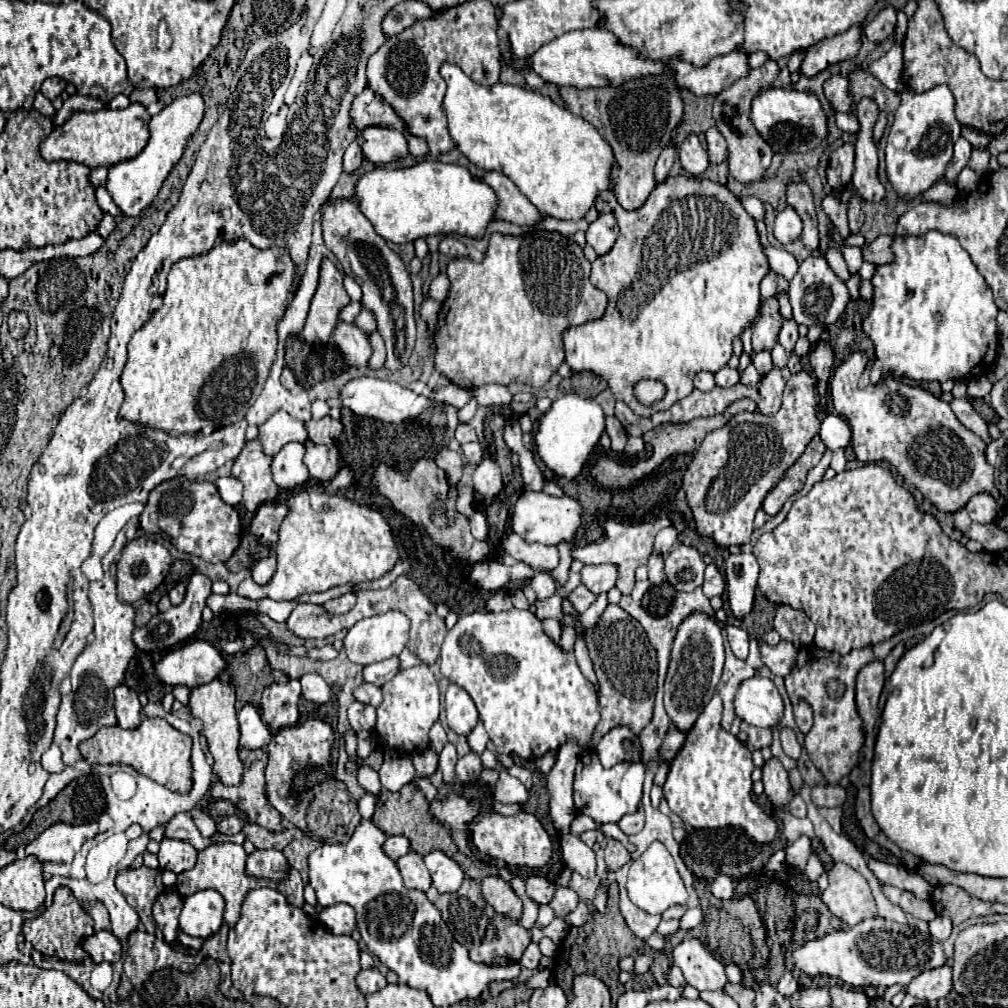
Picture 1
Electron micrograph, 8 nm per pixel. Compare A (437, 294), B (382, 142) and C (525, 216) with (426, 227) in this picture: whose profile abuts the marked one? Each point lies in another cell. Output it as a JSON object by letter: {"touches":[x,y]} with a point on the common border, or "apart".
{"A":"apart","B":{"touches":[382,165]},"C":{"touches":[495,194]}}

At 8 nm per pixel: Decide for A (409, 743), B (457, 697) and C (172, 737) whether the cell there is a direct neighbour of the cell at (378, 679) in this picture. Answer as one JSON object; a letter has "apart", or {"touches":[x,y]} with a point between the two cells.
{"A":{"touches":[390,679]},"B":"apart","C":"apart"}

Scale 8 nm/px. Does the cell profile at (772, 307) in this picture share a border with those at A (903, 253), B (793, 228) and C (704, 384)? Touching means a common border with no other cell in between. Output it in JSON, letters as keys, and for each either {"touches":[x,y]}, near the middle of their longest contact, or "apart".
{"A":"apart","B":"apart","C":"apart"}

